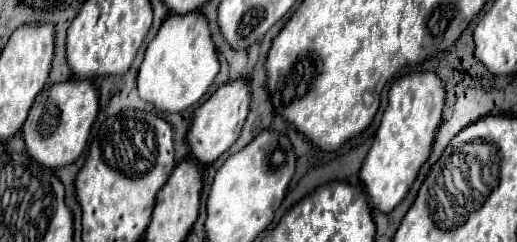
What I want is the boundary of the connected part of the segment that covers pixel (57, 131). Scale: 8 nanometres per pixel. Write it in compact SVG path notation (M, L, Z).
M69 79L61 85L45 87L37 97L29 111L29 117L23 125L23 137L29 155L49 167L57 169L73 163L85 149L87 137L91 133L91 125L99 111L99 93L89 79Z

